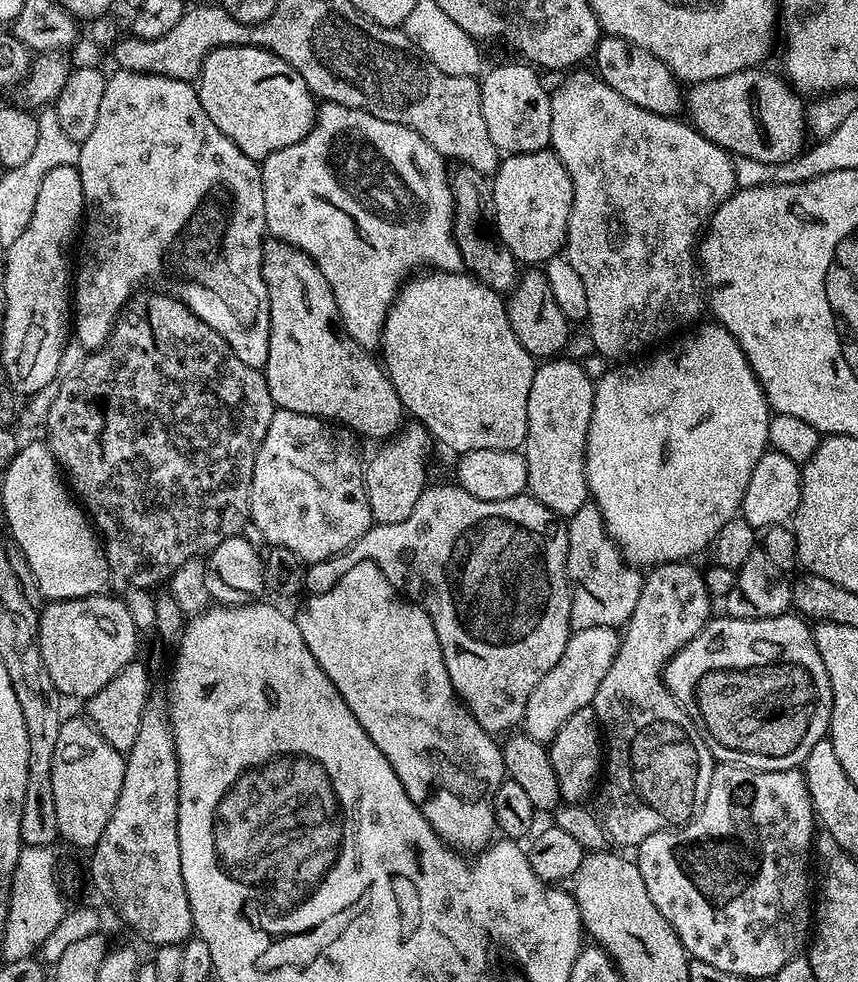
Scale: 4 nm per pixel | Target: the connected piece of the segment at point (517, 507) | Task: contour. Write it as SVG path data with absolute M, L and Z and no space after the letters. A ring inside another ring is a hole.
M432 482L432 483L429 483L429 484L428 484L428 485L427 485L427 487L425 487L425 489L424 489L424 493L423 493L423 494L422 494L422 498L418 498L418 502L414 502L414 511L413 511L413 512L411 512L411 514L410 514L410 518L405 518L405 519L404 519L404 521L403 521L403 522L396 522L396 523L394 523L394 524L377 524L377 523L373 523L373 525L372 525L372 527L371 527L371 528L369 528L369 530L368 530L368 532L367 532L367 533L366 533L366 535L364 535L364 537L363 537L363 538L362 538L362 539L361 539L361 540L360 540L360 541L358 541L358 543L356 543L356 544L353 544L353 545L352 545L352 547L350 547L350 548L347 548L347 550L346 550L346 551L345 551L345 552L339 552L339 553L338 553L338 555L336 555L336 556L332 556L332 557L330 557L330 558L329 558L329 560L323 560L323 561L322 561L322 562L318 562L318 563L317 563L317 564L310 564L310 565L307 565L307 568L306 568L306 571L305 571L305 574L304 574L304 586L305 586L305 589L307 589L307 591L308 591L308 592L309 592L309 593L311 593L311 595L314 595L314 596L317 596L317 595L318 595L318 594L326 594L326 590L330 590L330 586L334 586L334 585L335 585L335 584L336 584L336 583L337 583L337 582L338 582L338 578L342 578L342 574L346 574L346 570L350 570L350 566L358 566L358 562L362 562L362 561L363 561L363 560L369 560L369 561L370 561L370 562L374 562L374 563L375 563L375 564L376 564L376 565L377 565L377 566L378 566L378 567L379 567L379 568L380 568L380 569L381 569L381 570L382 570L382 574L386 574L386 578L387 578L387 579L388 579L388 581L389 581L389 582L391 582L391 583L392 583L392 586L393 586L393 588L395 588L395 589L396 589L396 591L397 591L397 593L400 593L400 594L403 594L403 595L404 595L404 596L405 596L405 597L407 597L407 599L409 599L409 600L411 600L411 601L412 601L412 603L413 603L413 604L418 604L418 605L420 605L420 607L422 607L422 608L424 608L424 609L425 609L425 610L426 610L426 614L430 614L430 622L434 622L434 634L438 634L438 642L439 642L439 643L440 643L440 645L441 645L441 646L442 646L442 658L443 658L443 659L444 659L444 665L445 665L445 666L446 666L446 670L447 670L447 671L448 671L448 673L449 673L449 674L450 674L450 682L451 682L451 683L452 683L452 688L453 688L453 690L454 690L454 691L455 691L455 692L456 692L456 694L457 694L457 697L458 697L458 699L459 699L459 701L460 701L460 703L461 703L461 704L463 704L463 705L464 705L464 707L465 707L465 708L467 708L467 710L468 710L468 712L469 712L469 713L470 713L470 714L471 714L471 716L473 716L473 718L474 718L474 719L476 719L476 721L477 721L477 722L479 722L479 723L480 723L480 725L482 725L482 726L483 726L483 727L484 727L484 728L485 728L485 730L486 730L486 731L487 731L487 732L490 732L490 733L493 733L493 734L499 734L499 732L504 732L504 731L505 731L505 732L504 732L504 733L507 733L507 732L508 732L508 731L509 731L509 730L512 730L512 729L508 729L508 730L507 730L507 728L512 728L512 727L514 727L514 726L515 726L515 724L516 724L516 727L517 727L517 725L519 725L519 724L520 724L520 723L521 723L521 721L523 721L523 718L524 718L524 711L525 711L525 710L526 710L526 702L530 702L530 694L534 694L534 686L538 686L538 682L542 682L542 678L543 678L543 677L544 677L544 675L546 675L546 673L548 673L548 671L549 671L549 670L551 670L551 668L552 668L552 667L553 667L553 666L554 666L554 662L558 662L558 658L562 658L562 654L563 654L563 653L564 653L564 651L565 651L565 650L566 650L566 646L567 646L567 645L568 645L568 638L569 638L569 636L571 636L571 635L572 635L572 633L573 633L573 631L574 631L574 629L573 629L573 627L572 627L572 623L571 623L571 622L570 622L570 602L571 602L571 601L572 601L572 587L570 587L570 585L568 585L568 571L567 571L567 570L566 570L566 554L567 554L567 553L568 553L568 529L567 529L567 527L565 527L565 525L564 525L564 524L563 524L563 523L561 523L561 521L560 521L560 520L559 520L559 519L558 519L558 517L557 517L557 515L556 515L556 513L555 513L555 512L552 512L552 511L550 511L550 510L549 510L549 509L548 509L548 508L547 508L547 507L546 507L546 506L542 506L542 505L541 505L541 504L539 504L539 502L538 502L538 501L536 501L536 500L535 500L535 499L534 499L534 498L533 498L533 497L532 497L532 496L531 496L531 495L528 495L528 494L525 494L525 495L522 495L522 496L515 496L515 497L514 497L514 498L506 498L506 499L505 499L505 500L499 500L499 501L498 501L498 502L486 502L486 501L485 501L485 500L479 500L479 499L478 499L478 498L474 498L474 497L473 497L473 496L471 496L471 495L470 495L470 494L466 494L466 490L462 490L462 489L461 489L461 488L459 488L459 487L458 487L458 486L457 486L457 485L456 485L456 484L455 484L455 483L452 483L452 482L449 482L449 484L435 484L435 482Z

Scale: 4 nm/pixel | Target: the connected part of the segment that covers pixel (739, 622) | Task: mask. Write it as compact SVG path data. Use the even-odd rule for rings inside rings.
M727 614L717 615L709 620L707 626L689 644L682 646L678 654L674 654L674 658L664 668L664 685L668 688L670 695L684 707L688 717L696 723L713 757L726 764L753 768L755 772L790 772L799 769L810 754L810 750L814 750L817 742L825 739L830 732L832 722L830 674L826 674L826 662L822 662L822 654L818 654L818 646L812 637L812 628L796 614L785 614L761 620L743 620Z

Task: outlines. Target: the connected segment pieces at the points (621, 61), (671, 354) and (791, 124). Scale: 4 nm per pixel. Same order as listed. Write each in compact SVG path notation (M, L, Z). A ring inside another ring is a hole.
M605 35L596 47L595 60L594 68L600 79L606 82L606 86L622 94L622 98L634 102L634 106L642 106L642 110L650 110L659 116L675 117L679 108L681 111L681 85L668 67L654 54L642 50L642 46L631 44L617 36Z
M715 322L703 324L701 323L695 331L688 334L693 334L693 336L685 335L680 338L685 338L685 340L677 339L672 342L677 342L677 344L669 343L664 346L669 346L669 348L661 347L656 350L661 350L661 352L653 351L648 354L653 354L653 356L645 355L643 358L636 358L631 362L609 367L604 377L595 381L596 393L592 407L592 421L588 427L588 450L584 453L584 469L588 479L588 490L597 510L602 514L608 535L612 537L616 547L620 549L620 555L633 566L688 562L696 558L692 556L698 555L703 548L705 551L715 540L718 530L722 530L722 526L726 526L726 522L737 519L740 504L746 494L746 486L750 486L750 474L754 474L754 466L758 466L758 462L763 458L765 452L769 451L768 421L770 409L768 400L764 397L764 391L756 380L756 375L752 373L752 367L746 358L746 354L738 346L735 338L721 324Z
M747 68L734 74L726 74L722 78L703 80L701 84L691 85L686 92L687 119L696 131L733 157L745 156L760 162L784 164L805 151L806 104L800 101L803 99L779 75L771 76L768 72L760 71L764 70Z

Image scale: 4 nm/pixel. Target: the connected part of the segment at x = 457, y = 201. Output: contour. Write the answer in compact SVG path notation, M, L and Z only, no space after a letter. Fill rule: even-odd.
M460 170L451 177L452 202L454 215L452 218L452 234L456 237L456 245L464 259L464 268L487 288L507 294L516 287L518 279L518 261L510 254L510 250L484 225L480 217L480 188L476 185L477 173L471 170Z

